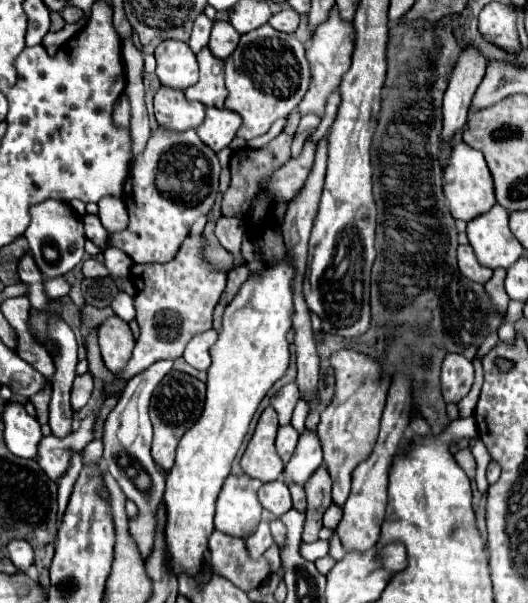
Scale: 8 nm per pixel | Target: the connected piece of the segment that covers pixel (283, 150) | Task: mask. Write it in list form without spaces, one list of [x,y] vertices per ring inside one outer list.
[[[282,132],[282,136],[276,136],[268,146],[264,146],[260,150],[240,148],[232,154],[232,158],[230,158],[232,182],[230,182],[230,188],[226,190],[224,198],[222,198],[222,216],[242,218],[248,212],[252,198],[262,190],[262,180],[272,176],[272,172],[278,170],[280,164],[286,164],[286,160],[290,160],[290,144],[292,144],[292,136]]]

